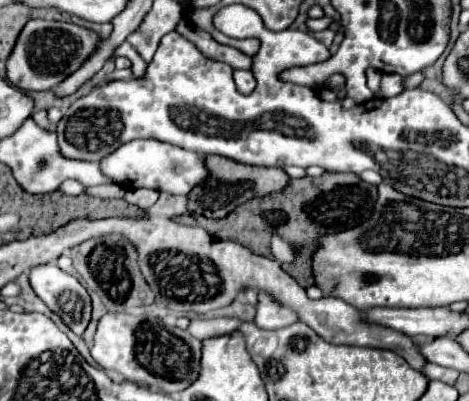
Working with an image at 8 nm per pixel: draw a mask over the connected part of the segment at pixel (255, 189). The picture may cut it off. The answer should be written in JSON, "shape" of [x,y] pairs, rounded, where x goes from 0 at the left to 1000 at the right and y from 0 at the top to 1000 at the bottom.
{"shape":[[[469,387],[439,392],[439,411],[448,421],[448,446],[405,476],[401,521],[414,536],[431,536],[431,541],[448,541],[448,546],[473,546],[486,531],[495,531],[503,516],[512,516],[516,506],[525,506],[542,491],[601,476],[618,451],[610,426],[597,416],[520,411],[520,406],[507,406],[507,401],[495,401],[486,392],[469,392]]]}

